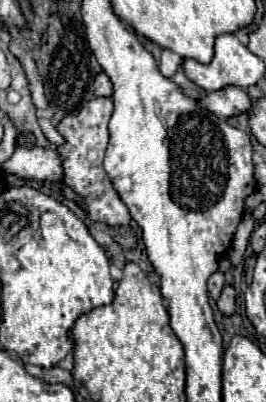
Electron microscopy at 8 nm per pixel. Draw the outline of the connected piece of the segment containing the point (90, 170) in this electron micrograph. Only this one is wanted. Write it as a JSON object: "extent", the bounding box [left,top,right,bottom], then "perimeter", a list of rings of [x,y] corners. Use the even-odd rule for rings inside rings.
{"extent":[57,97,131,227],"perimeter":[[[97,97],[89,103],[85,103],[77,117],[67,115],[57,127],[57,131],[65,139],[65,143],[61,147],[57,147],[57,153],[61,155],[63,183],[87,201],[89,217],[93,221],[105,223],[109,227],[123,227],[123,225],[131,223],[131,215],[129,215],[127,207],[123,205],[123,201],[119,199],[117,191],[113,189],[113,185],[103,169],[103,157],[105,157],[105,149],[107,149],[107,141],[109,141],[107,123],[111,119],[111,111],[113,111],[113,101]]]}

